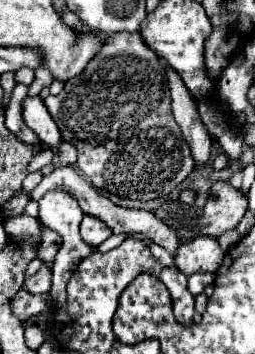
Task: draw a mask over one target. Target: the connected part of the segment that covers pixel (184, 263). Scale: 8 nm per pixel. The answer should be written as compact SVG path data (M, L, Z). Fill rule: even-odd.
M195 237L189 243L181 243L175 255L175 265L183 275L193 273L217 273L221 267L221 259L225 257L223 249L219 247L217 239L213 237Z

